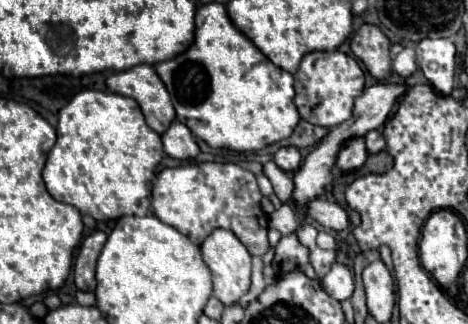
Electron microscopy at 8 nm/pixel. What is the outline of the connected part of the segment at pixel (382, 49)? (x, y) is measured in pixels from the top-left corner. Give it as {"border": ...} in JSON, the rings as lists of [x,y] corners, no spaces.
{"border":[[[362,24],[350,40],[350,50],[362,60],[376,80],[386,80],[392,74],[390,40],[376,24]]]}

